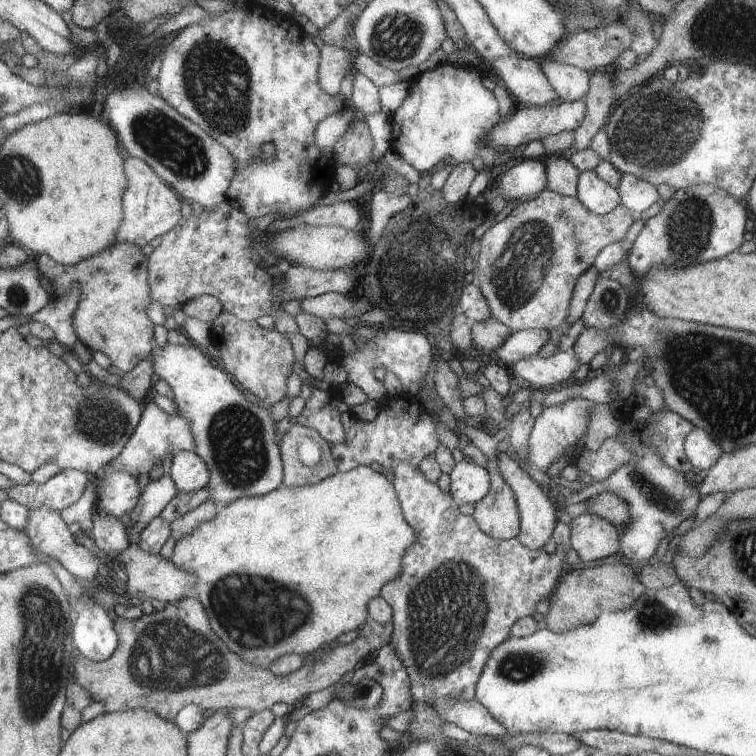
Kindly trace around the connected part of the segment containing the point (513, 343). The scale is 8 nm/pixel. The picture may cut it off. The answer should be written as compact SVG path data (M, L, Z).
M524 329L513 331L510 336L498 347L494 354L504 364L512 365L533 354L540 353L541 348L550 340L549 331Z

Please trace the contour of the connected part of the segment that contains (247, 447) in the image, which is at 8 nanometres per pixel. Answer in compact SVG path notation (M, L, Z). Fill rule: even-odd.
M166 343L154 349L148 356L151 358L153 372L156 372L162 380L170 385L174 392L174 402L177 404L181 415L189 419L193 428L193 435L197 439L197 449L195 453L201 455L204 462L208 464L210 482L208 487L211 498L218 507L230 505L242 497L262 496L282 487L282 460L280 460L280 450L276 444L276 430L274 422L268 414L266 408L252 406L244 398L244 394L236 388L232 378L212 366L210 358L200 352L200 348L194 348L194 344L175 345Z

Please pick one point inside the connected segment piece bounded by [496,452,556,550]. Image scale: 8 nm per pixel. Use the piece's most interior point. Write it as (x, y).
(537, 521)

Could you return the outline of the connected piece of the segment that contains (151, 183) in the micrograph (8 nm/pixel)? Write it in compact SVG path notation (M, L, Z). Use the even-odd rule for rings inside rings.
M129 157L125 162L129 185L124 194L125 218L117 232L117 242L131 242L143 247L156 236L169 233L181 221L182 201L172 187L169 187L144 162L136 157Z

